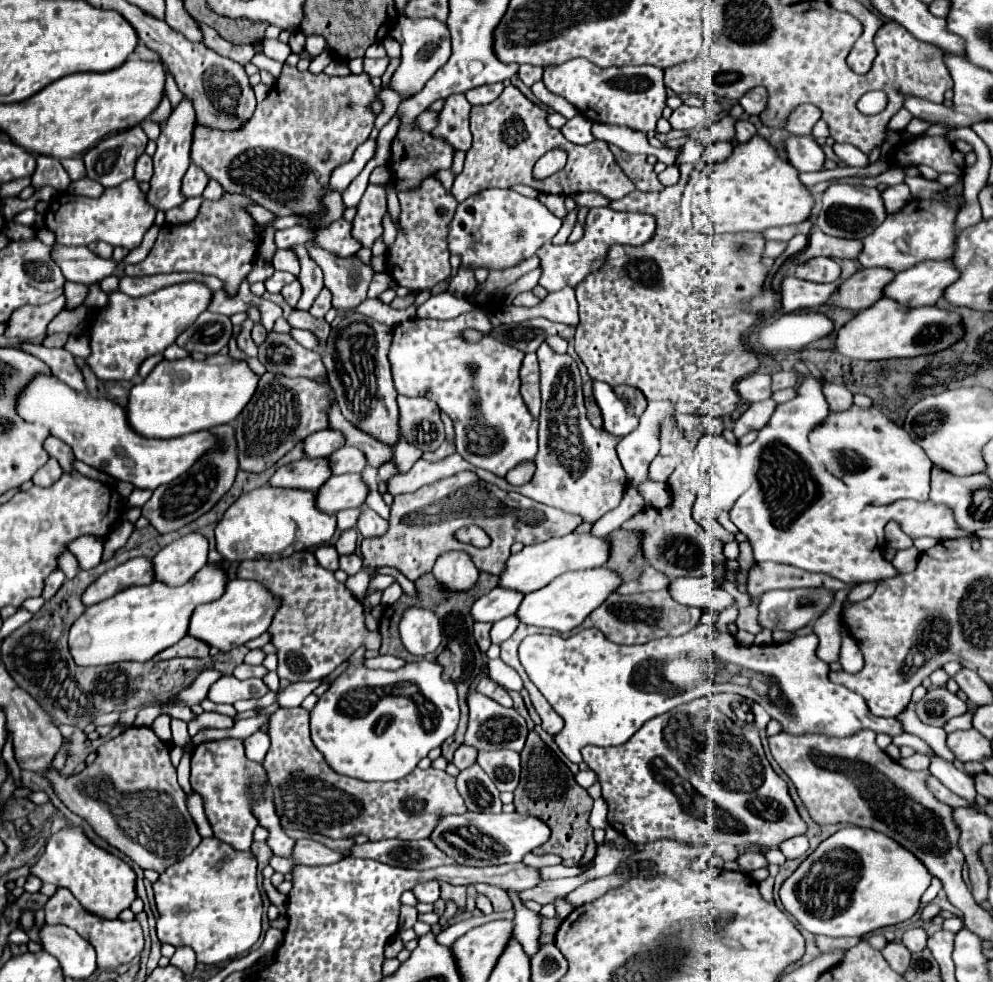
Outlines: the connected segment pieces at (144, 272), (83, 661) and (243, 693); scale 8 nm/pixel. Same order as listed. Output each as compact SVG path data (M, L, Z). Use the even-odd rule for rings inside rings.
M227 194L217 200L205 200L199 216L189 224L165 224L159 232L155 246L149 256L139 264L127 264L127 276L151 276L167 272L197 272L217 276L225 282L225 292L231 296L237 292L239 284L247 278L253 266L253 258L259 246L259 234L255 230L255 220L245 212L245 206L253 204L247 196Z
M207 562L183 586L151 582L139 588L127 588L113 598L89 606L69 630L69 650L79 666L103 666L113 662L147 662L161 650L173 646L187 634L193 610L199 604L217 600L227 586L227 564Z
M223 676L217 680L209 692L207 698L215 704L235 704L237 700L251 700L261 698L269 692L263 680L249 678L249 680L237 680L235 676Z

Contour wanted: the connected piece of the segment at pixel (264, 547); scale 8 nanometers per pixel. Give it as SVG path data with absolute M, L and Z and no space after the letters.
M261 486L239 496L215 528L217 550L227 562L251 558L281 558L301 550L315 550L331 540L337 522L335 516L321 512L315 504L315 492L299 488Z

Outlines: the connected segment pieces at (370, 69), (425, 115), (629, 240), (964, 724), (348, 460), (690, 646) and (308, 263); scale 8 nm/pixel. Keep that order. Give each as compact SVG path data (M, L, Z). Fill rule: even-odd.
M365 58L365 72L369 76L383 76L389 66L389 58Z
M421 112L421 116L419 116L419 120L417 120L417 126L421 128L421 130L427 130L427 132L431 132L435 126L437 126L437 112Z
M591 208L585 218L585 230L583 230L581 240L565 242L561 246L545 242L537 250L537 256L541 258L541 268L543 268L543 276L541 276L539 284L549 292L561 290L565 286L577 288L579 282L583 282L583 278L587 278L587 274L603 268L607 252L613 244L641 246L643 242L653 238L653 232L655 232L655 216L651 216L651 214L617 212L611 208Z
M971 706L963 716L951 718L951 720L945 724L945 732L955 732L955 730L967 730L967 728L971 728L973 712L975 712L975 706Z
M343 446L335 454L329 456L333 474L347 474L347 472L363 472L367 466L365 454L355 446Z
M699 624L695 630L689 630L683 636L665 636L655 638L641 646L619 646L609 642L599 630L587 628L573 636L555 636L555 634L535 634L527 636L519 646L521 664L531 678L531 682L539 688L539 692L549 700L549 704L559 712L565 720L563 730L555 736L557 746L573 764L581 764L583 758L581 748L587 744L600 747L621 745L647 720L661 716L675 706L691 702L695 698L711 696L715 692L735 692L745 698L759 702L767 714L781 722L783 730L789 734L827 734L827 736L853 736L857 730L869 728L873 732L885 732L889 736L897 736L903 732L901 724L895 718L881 718L871 714L865 700L847 690L845 686L833 684L827 678L829 664L819 660L817 650L819 638L815 634L795 636L783 644L769 646L739 646L735 644L733 634L719 632L715 626Z
M303 244L291 246L291 250L297 254L299 264L301 264L301 274L299 274L299 282L303 286L303 296L297 302L299 310L309 310L311 302L317 298L317 294L323 288L323 272L319 270L319 266L309 258L307 250Z

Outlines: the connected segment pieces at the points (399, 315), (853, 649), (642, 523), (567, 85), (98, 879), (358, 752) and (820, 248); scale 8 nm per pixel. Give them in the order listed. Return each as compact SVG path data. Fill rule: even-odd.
M365 298L359 306L353 308L353 312L361 312L369 318L375 318L387 326L399 326L399 322L405 322L407 318L413 318L415 316L415 306L411 308L405 308L405 310L395 310L391 308L389 304L381 302L379 298Z
M841 626L842 644L839 662L842 668L849 673L857 673L863 668L864 659L855 639Z
M675 470L673 476L669 478L669 486L673 490L673 502L667 508L661 508L661 510L645 508L635 518L627 520L623 528L639 530L645 534L643 554L647 558L647 564L665 572L669 578L707 576L713 568L715 572L725 572L723 542L715 540L691 518L691 506L697 496L697 482L691 478L687 470Z
M575 58L561 66L545 68L543 82L551 92L569 100L591 122L627 126L639 132L655 130L655 124L667 106L663 70L657 66L623 66L603 70L585 58Z
M67 824L57 834L49 836L45 850L39 860L29 870L31 876L41 878L43 882L57 884L67 888L85 910L101 918L117 918L121 910L129 908L135 900L135 878L133 868L111 852L95 846L83 832L83 828Z
M364 647L355 651L351 656L351 666L333 680L331 688L311 710L311 740L323 754L325 762L343 776L367 782L401 780L417 768L421 758L425 758L433 748L439 748L455 734L459 724L457 688L453 682L443 680L443 668L437 662L411 662L395 672L369 670L364 666L365 651Z
M815 230L809 236L809 246L805 252L801 252L797 256L795 262L805 262L807 258L813 256L827 256L827 258L849 258L849 260L857 260L861 250L861 240L845 240L845 238L835 238L835 236L827 236L821 230Z

